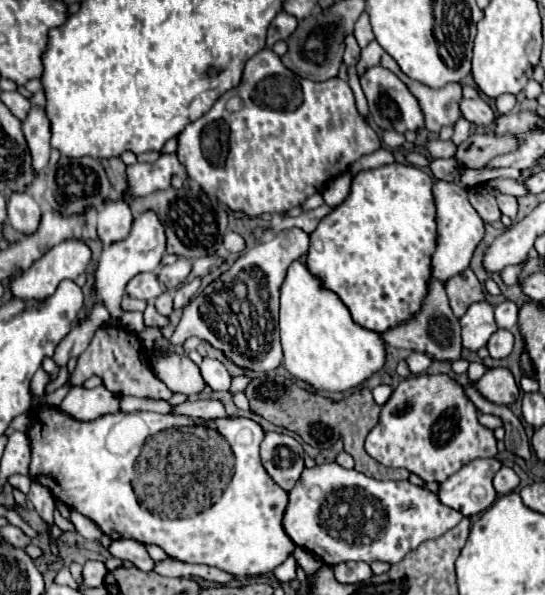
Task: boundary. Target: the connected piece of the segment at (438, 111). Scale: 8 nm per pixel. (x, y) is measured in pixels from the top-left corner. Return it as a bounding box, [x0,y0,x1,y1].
[380,53,463,132]

